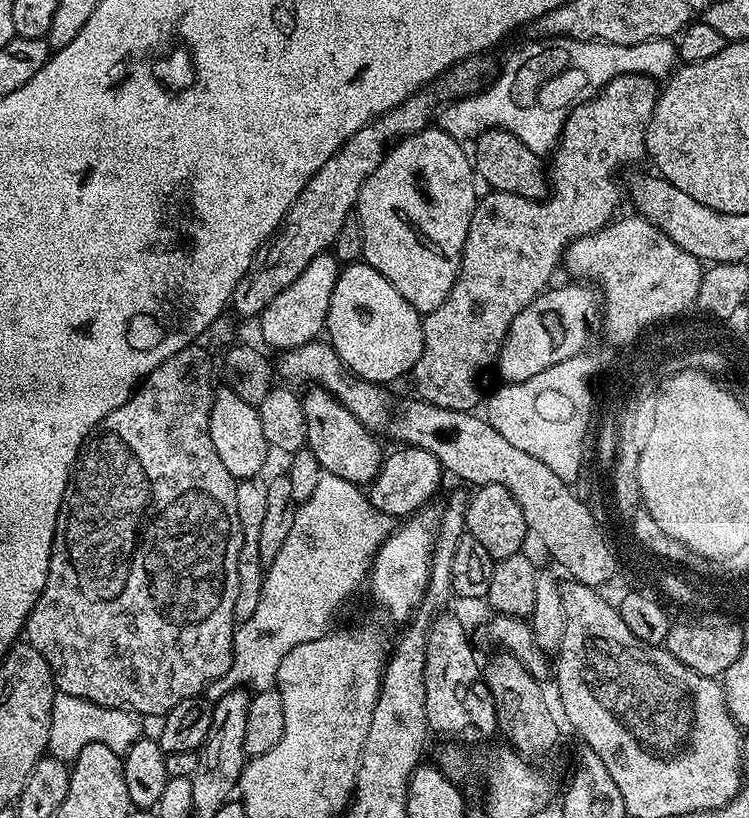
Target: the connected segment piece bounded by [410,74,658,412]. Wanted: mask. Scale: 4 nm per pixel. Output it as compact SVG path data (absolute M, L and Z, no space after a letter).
M622 74L616 76L609 82L605 88L592 96L589 100L582 104L577 104L573 108L572 113L568 115L568 120L564 124L564 135L561 136L559 144L556 145L550 156L550 191L542 200L531 200L530 198L522 198L518 194L506 194L495 190L488 190L477 199L476 209L470 218L470 226L466 234L466 242L464 243L464 254L460 257L460 269L458 270L458 278L454 282L454 286L450 290L450 294L446 298L446 302L442 302L442 306L438 306L438 310L427 313L423 317L424 322L424 345L422 346L422 354L418 358L418 362L412 367L410 380L416 383L415 395L421 400L425 400L428 404L433 404L439 408L446 410L458 410L459 412L471 412L477 406L476 404L476 379L483 374L487 368L491 369L496 363L496 356L500 352L502 342L506 338L506 330L510 330L510 322L514 322L514 318L518 318L518 314L526 306L530 306L532 299L541 292L545 291L553 283L552 275L556 272L556 267L561 267L564 259L564 250L572 243L573 240L580 236L591 236L593 232L599 232L605 228L607 224L612 223L617 215L616 207L620 204L620 188L616 185L616 171L624 168L627 164L632 164L635 160L644 160L646 153L644 151L644 129L648 126L648 120L652 116L652 111L656 105L658 95L658 84L651 76L643 76L642 74Z

